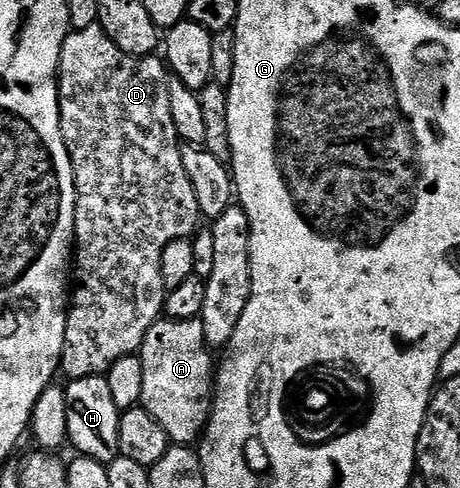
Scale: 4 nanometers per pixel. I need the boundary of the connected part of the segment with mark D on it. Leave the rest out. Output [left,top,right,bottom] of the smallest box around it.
[59,25,201,380]

